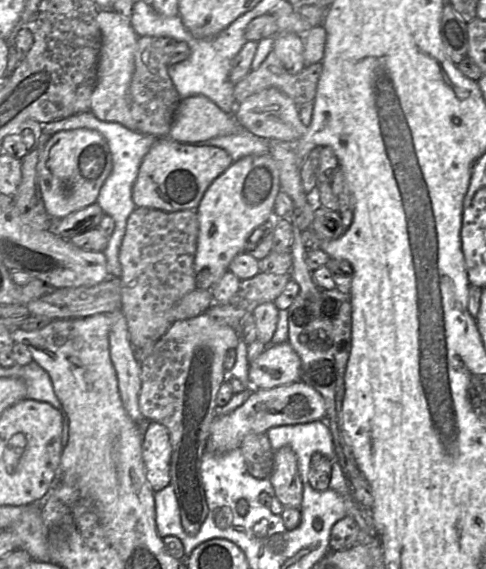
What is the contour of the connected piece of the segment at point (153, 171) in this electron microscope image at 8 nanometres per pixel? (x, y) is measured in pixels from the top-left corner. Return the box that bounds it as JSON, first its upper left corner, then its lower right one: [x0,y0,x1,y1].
[132,137,233,212]

